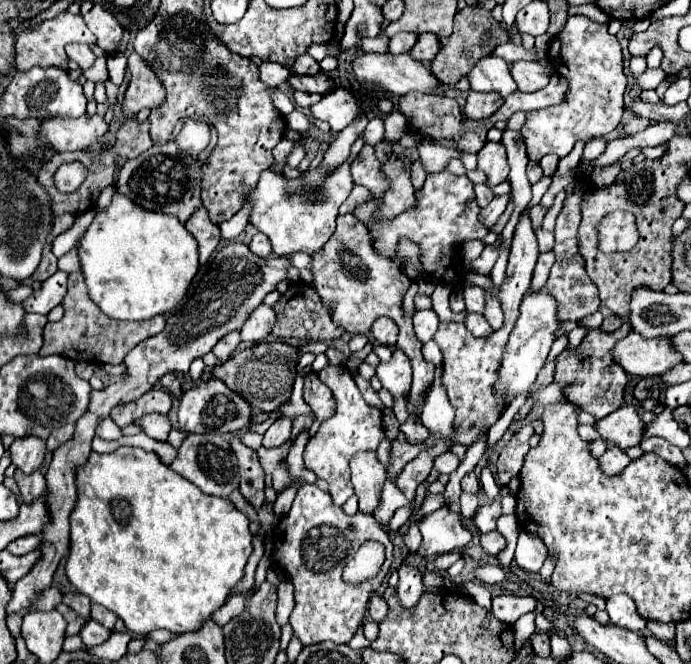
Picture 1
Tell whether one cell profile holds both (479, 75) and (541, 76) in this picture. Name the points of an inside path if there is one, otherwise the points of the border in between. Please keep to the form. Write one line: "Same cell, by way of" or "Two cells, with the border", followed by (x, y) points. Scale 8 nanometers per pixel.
Two cells, with the border (510, 64), (509, 71), (511, 77), (515, 80), (518, 90)

